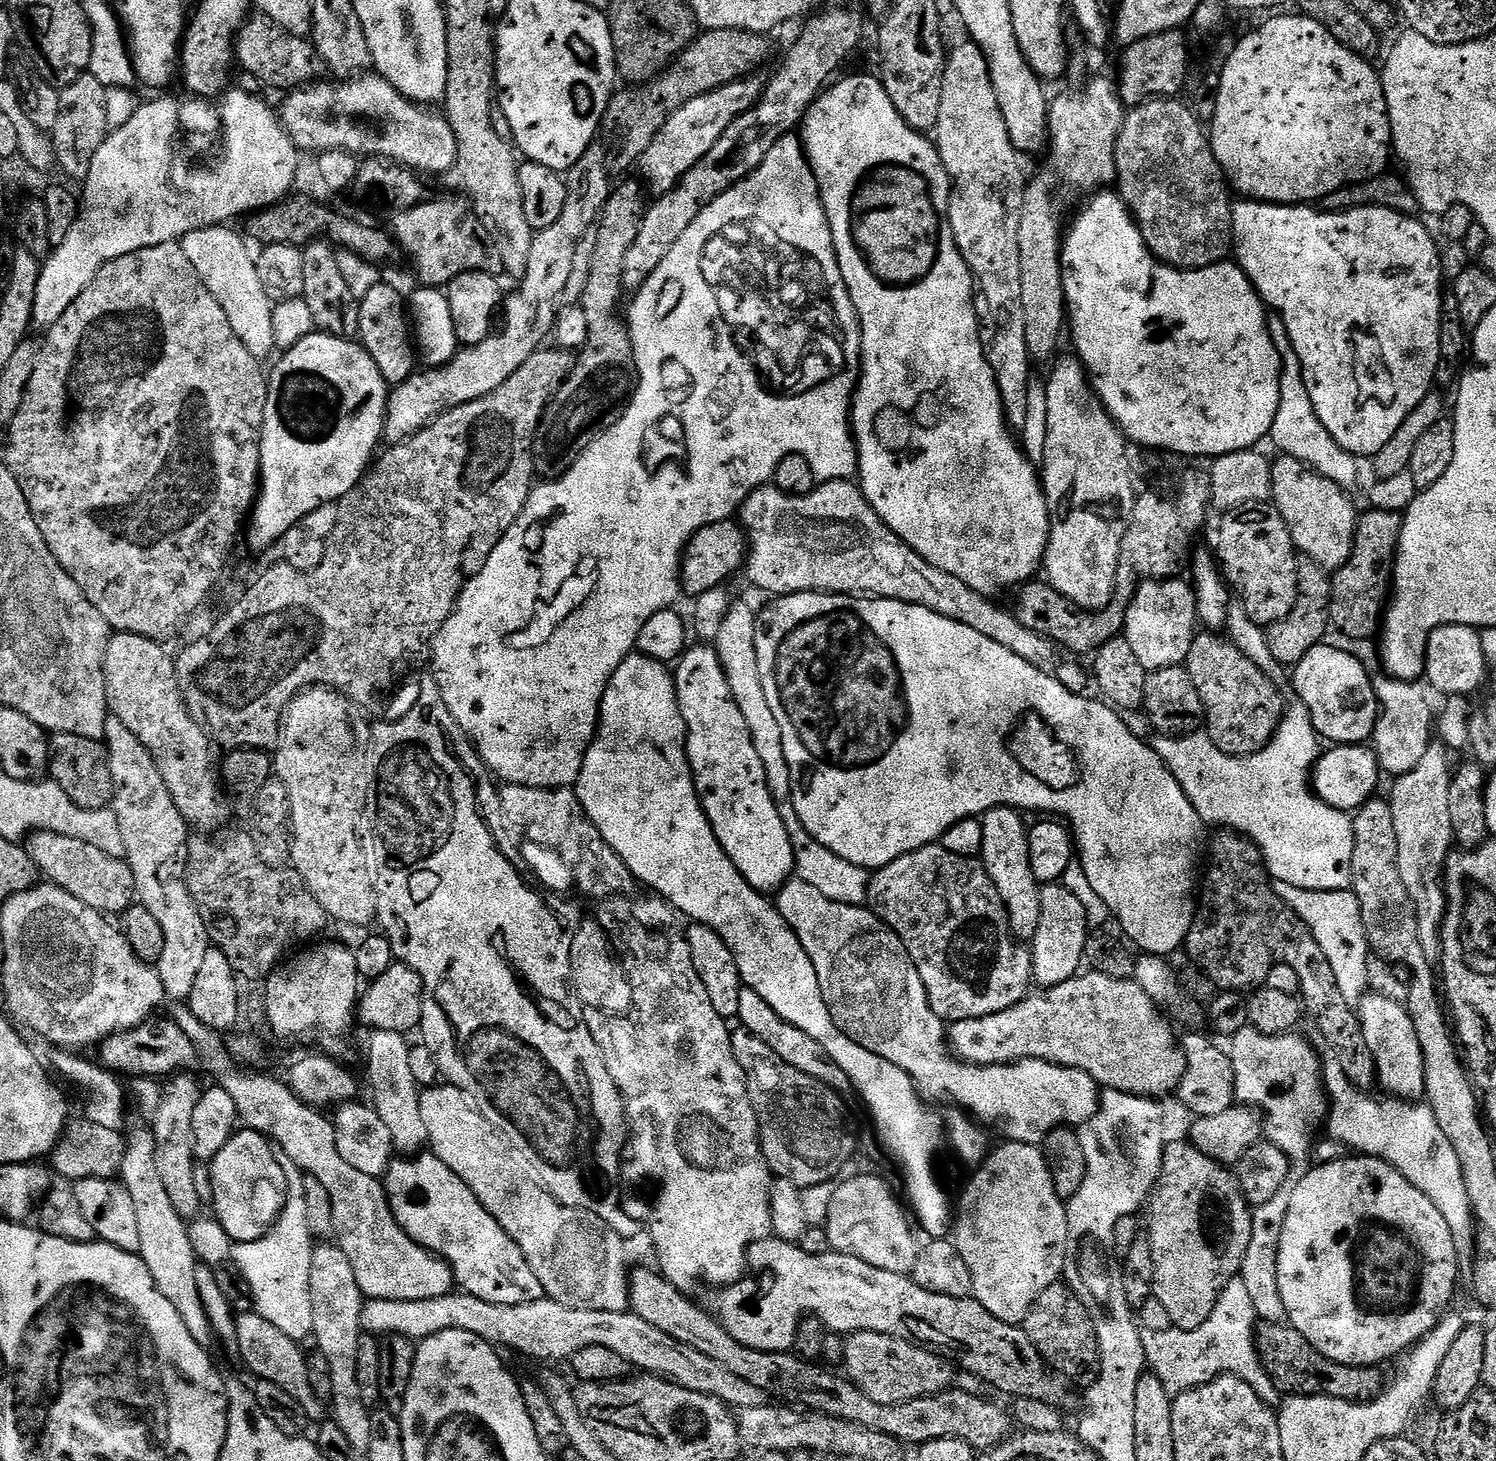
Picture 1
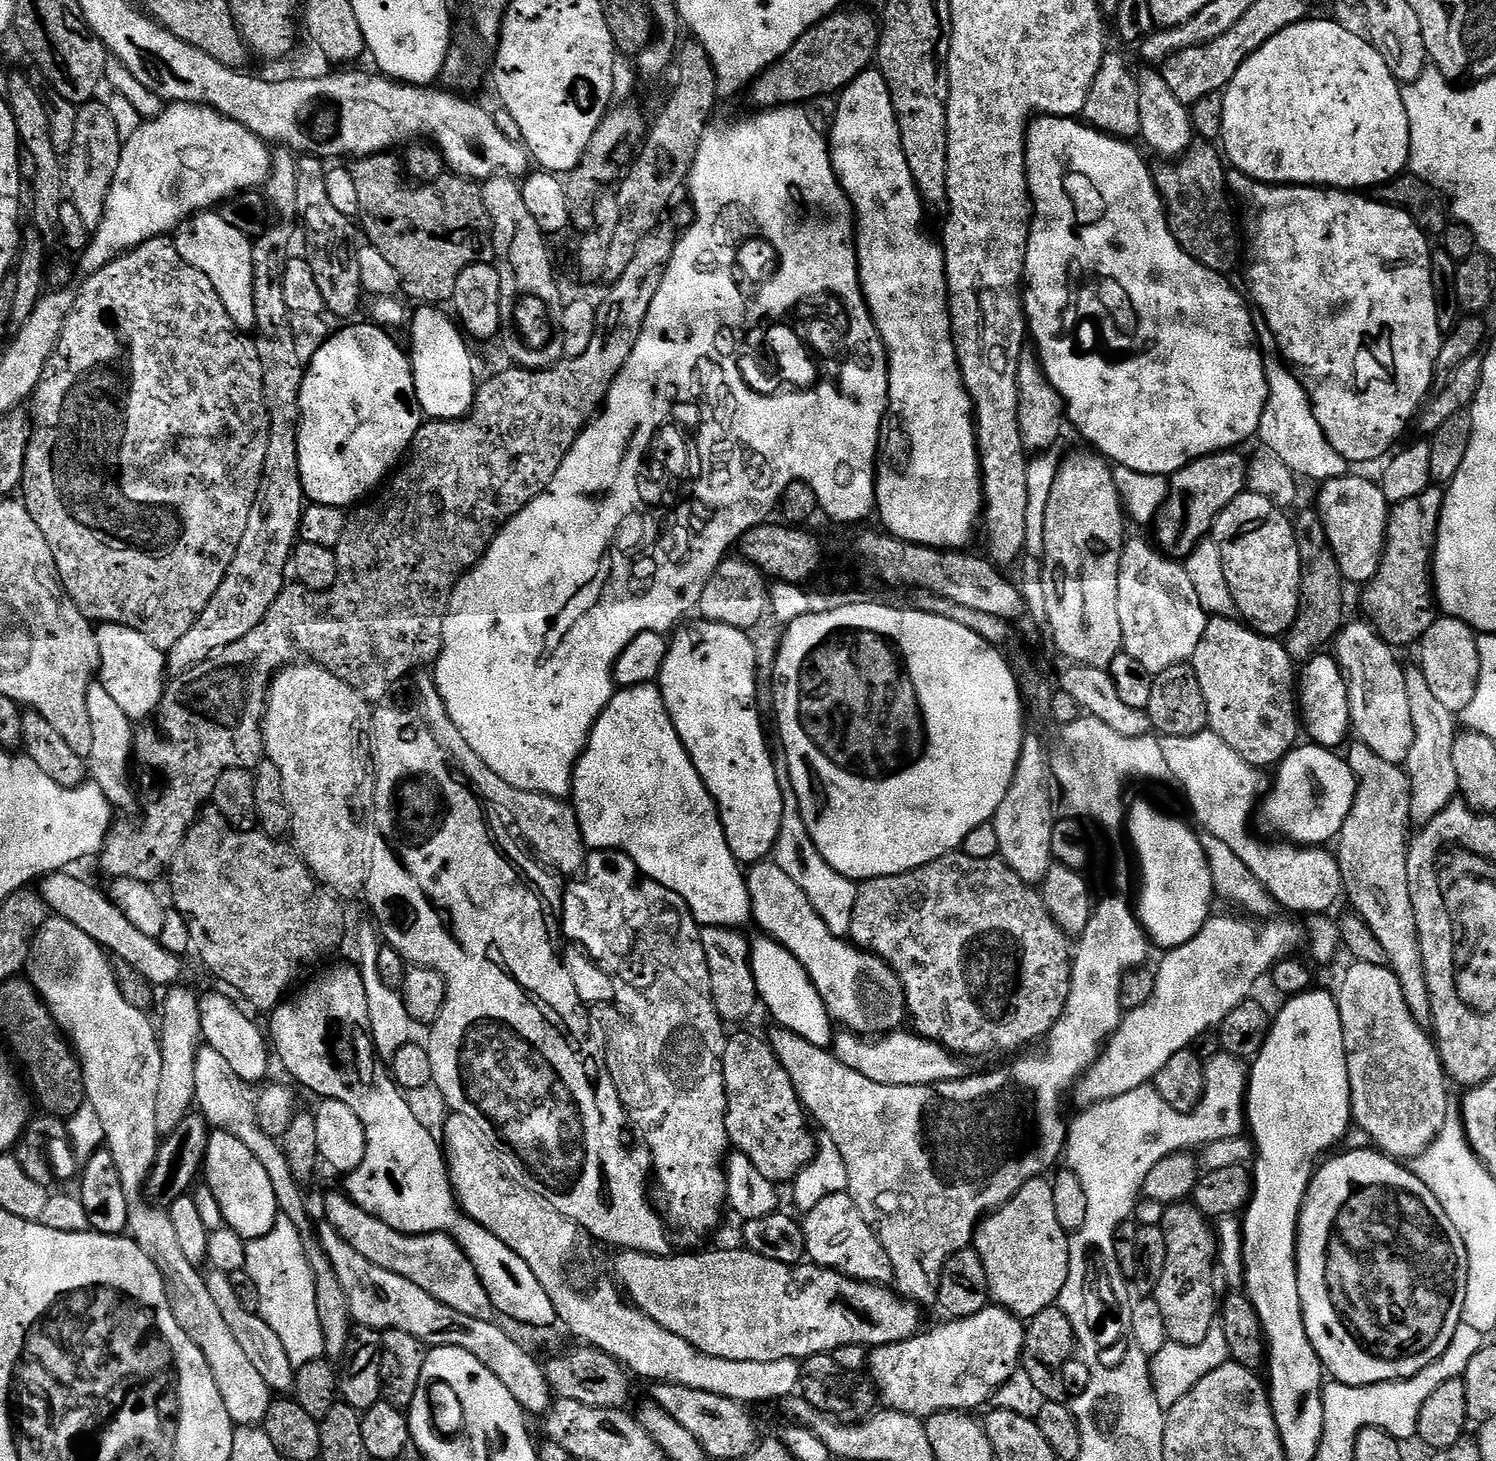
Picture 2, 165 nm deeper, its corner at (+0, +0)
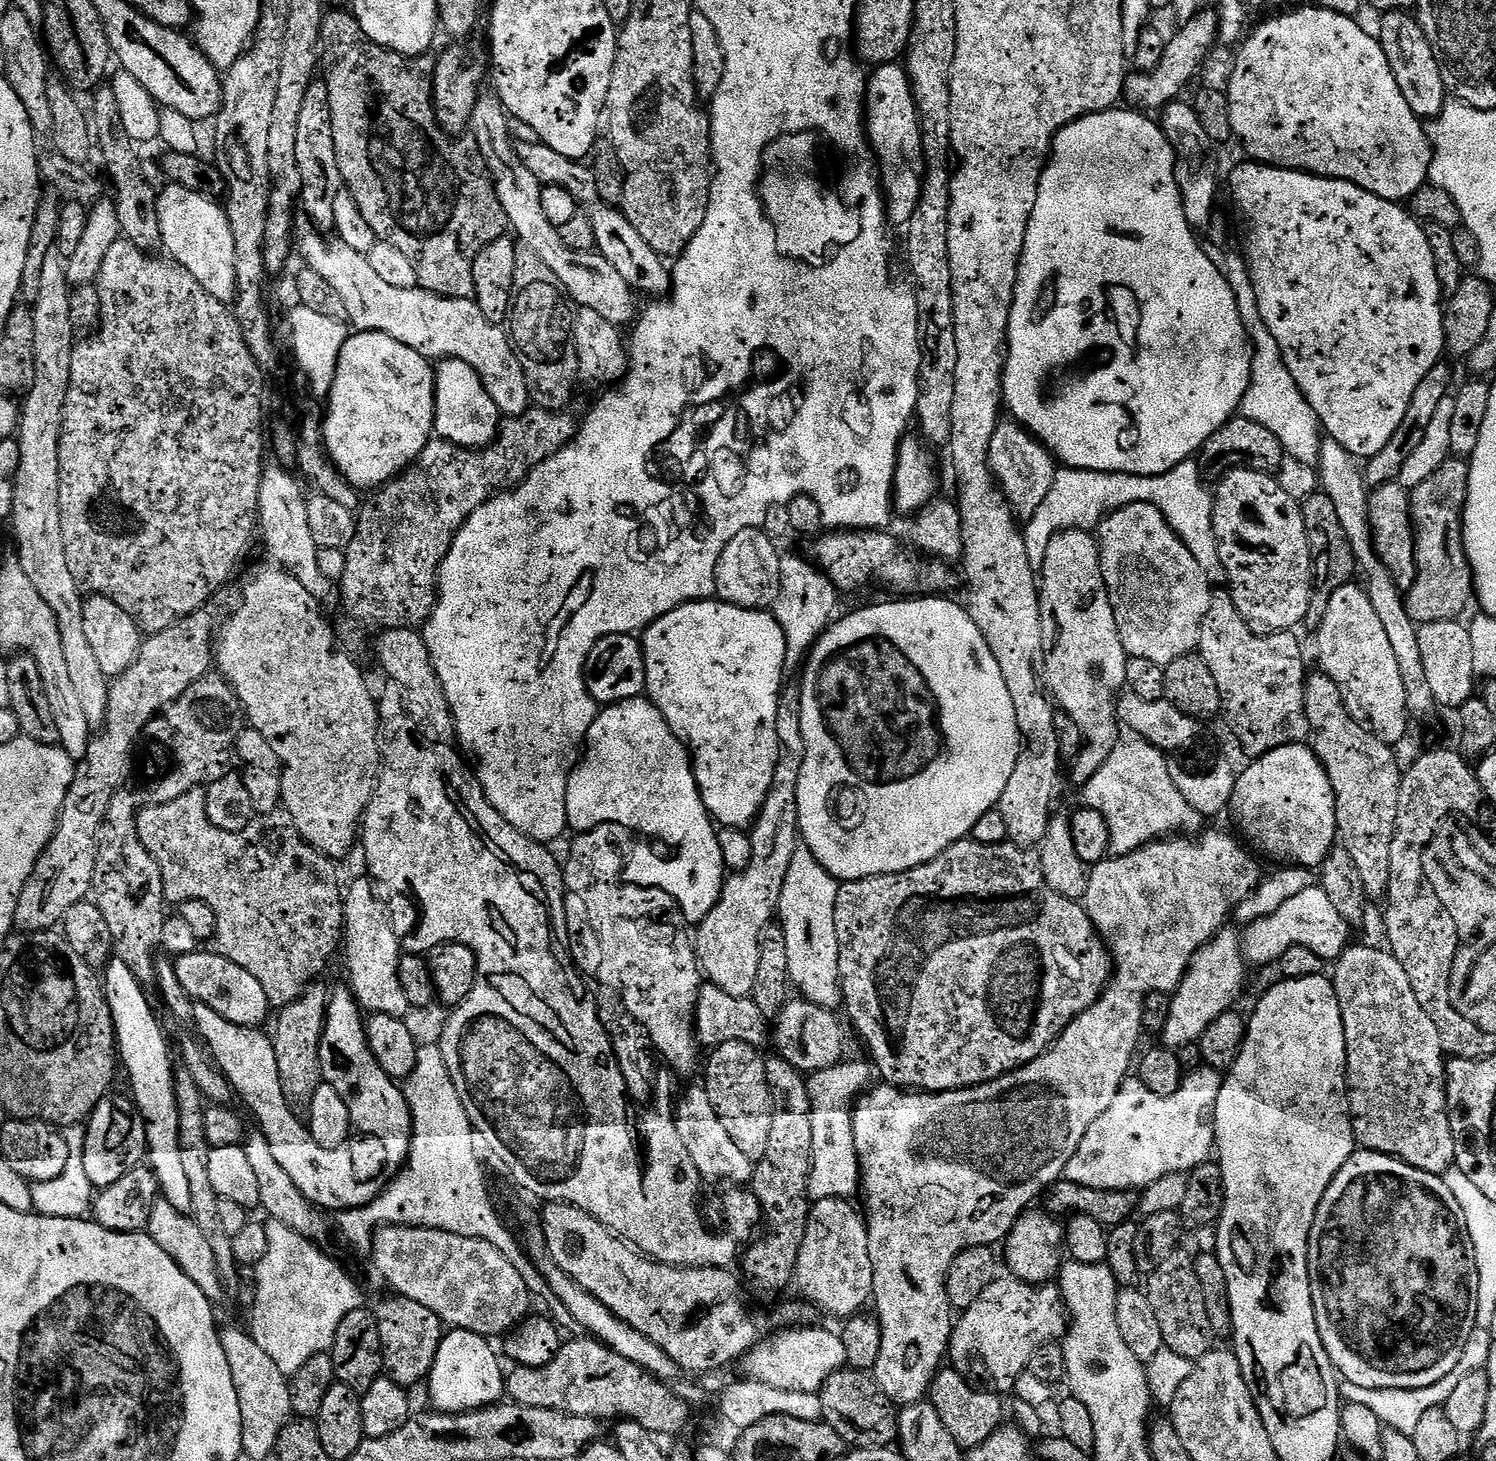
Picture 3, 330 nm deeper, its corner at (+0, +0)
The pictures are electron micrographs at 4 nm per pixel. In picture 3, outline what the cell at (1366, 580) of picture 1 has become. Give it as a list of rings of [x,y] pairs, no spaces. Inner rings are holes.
[[[1449,458],[1422,482],[1422,486],[1411,489],[1412,529],[1416,535],[1416,577],[1406,592],[1406,603],[1410,618],[1417,625],[1435,620],[1450,620],[1463,617],[1463,612],[1474,604],[1476,584],[1472,581],[1472,567],[1464,552],[1464,503],[1468,497],[1468,465],[1464,458]]]

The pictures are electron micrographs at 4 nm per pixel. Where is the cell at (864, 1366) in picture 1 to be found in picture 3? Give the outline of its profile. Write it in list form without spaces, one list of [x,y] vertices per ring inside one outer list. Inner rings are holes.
[[[1015,1278],[1007,1279],[996,1279],[994,1283],[988,1285],[986,1290],[982,1290],[982,1298],[978,1298],[978,1302],[974,1302],[969,1308],[963,1309],[961,1316],[964,1317],[961,1320],[959,1317],[955,1321],[952,1330],[950,1360],[953,1365],[960,1366],[960,1363],[968,1356],[968,1348],[973,1348],[984,1359],[984,1364],[988,1367],[993,1382],[997,1384],[995,1387],[1001,1393],[1007,1392],[1008,1394],[1013,1391],[1019,1376],[1026,1371],[1034,1350],[1041,1344],[1059,1341],[1065,1335],[1066,1309],[1059,1287],[1037,1286],[1025,1284],[1024,1281]]]

